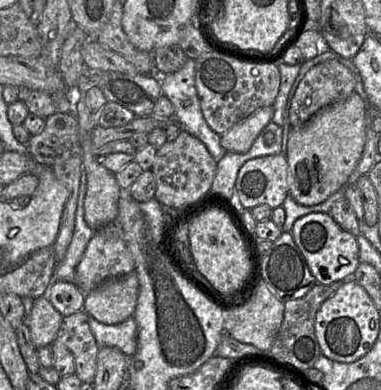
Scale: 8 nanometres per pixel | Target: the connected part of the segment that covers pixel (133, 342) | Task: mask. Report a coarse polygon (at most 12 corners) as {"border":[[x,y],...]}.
{"border":[[89,316],[99,348],[116,347],[132,357],[137,349],[133,316],[115,325]]}

